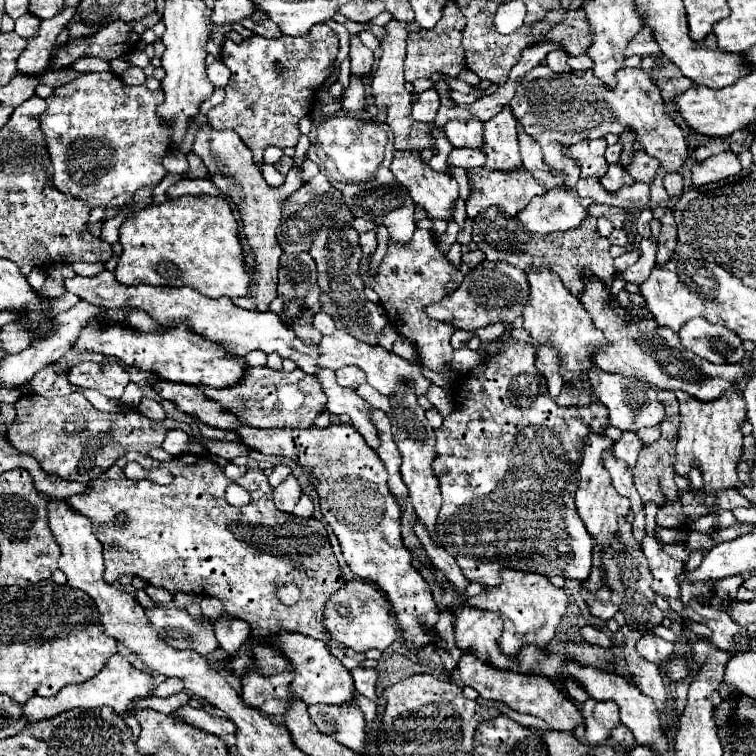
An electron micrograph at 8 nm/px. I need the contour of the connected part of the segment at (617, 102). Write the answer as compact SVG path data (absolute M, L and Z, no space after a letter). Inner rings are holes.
M536 66L524 74L518 84L510 108L518 122L524 126L524 132L528 132L528 136L540 144L544 162L568 176L564 184L568 188L576 186L580 178L580 166L570 156L564 156L564 148L586 138L602 138L608 132L634 132L636 140L644 144L646 154L658 158L662 168L668 172L678 172L678 168L684 166L688 158L688 146L682 130L666 114L660 90L652 84L650 76L642 68L622 68L618 70L616 80L618 82L614 88L592 86L572 72L556 74L548 66Z

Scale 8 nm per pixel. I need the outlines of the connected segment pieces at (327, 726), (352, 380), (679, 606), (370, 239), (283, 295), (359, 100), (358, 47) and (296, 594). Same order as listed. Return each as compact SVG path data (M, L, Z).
M314 704L308 708L308 712L320 732L332 736L336 742L344 744L354 752L364 750L362 742L362 736L366 736L366 732L362 734L364 714L356 704L342 704L342 706Z
M346 366L346 368L340 368L336 370L336 378L338 378L338 384L340 386L346 386L346 388L358 388L360 384L364 384L364 372L360 372L360 368L356 366Z
M664 598L670 606L672 612L676 612L678 616L682 618L692 618L694 622L700 622L700 624L706 624L714 636L712 636L712 642L716 648L720 650L728 650L728 654L734 654L738 644L734 640L732 634L744 634L748 638L750 644L754 644L754 640L746 634L746 628L738 626L726 610L718 610L718 608L712 608L712 606L702 606L698 604L696 600L692 600L692 604L682 604L682 600L668 600Z
M364 232L360 234L360 246L362 246L362 252L364 256L372 256L378 242L376 242L376 232Z
M308 252L296 256L282 254L278 298L270 304L276 306L276 314L282 316L282 306L290 300L304 300L304 306L312 312L320 310L320 288L316 284L316 264Z
M354 76L350 80L350 86L348 86L346 94L344 94L342 108L346 112L360 112L360 110L364 110L364 104L366 104L364 102L364 82L362 82L360 76Z
M352 38L350 44L350 58L352 58L352 74L366 76L372 70L372 62L374 62L374 52L370 48L366 48L364 44L358 42L358 38Z
M284 584L278 588L278 600L282 604L296 604L300 600L300 588L296 584Z

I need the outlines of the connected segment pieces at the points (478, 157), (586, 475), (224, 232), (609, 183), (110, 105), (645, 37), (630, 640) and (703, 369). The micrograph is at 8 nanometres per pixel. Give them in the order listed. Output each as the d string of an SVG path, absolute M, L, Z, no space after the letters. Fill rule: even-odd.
M454 148L448 156L448 164L460 166L464 170L472 170L484 164L484 152L478 148Z
M588 434L586 442L584 442L584 458L582 458L582 466L580 466L580 486L576 490L576 510L578 510L578 516L580 520L584 522L586 530L590 532L590 536L594 538L594 566L592 566L592 572L588 576L588 580L582 582L580 586L580 594L582 598L588 602L590 606L590 614L600 618L602 622L608 622L610 618L614 618L614 614L620 610L620 604L622 604L622 594L618 592L612 592L612 598L610 600L600 600L594 596L596 590L600 588L608 588L604 582L602 582L602 576L604 576L604 564L602 564L602 552L606 552L612 544L612 538L616 538L618 534L618 518L626 518L630 514L630 504L624 496L620 496L616 492L616 488L612 486L612 480L608 476L608 470L602 466L602 452L606 448L612 448L614 440L610 440L606 434Z
M182 196L132 212L120 226L120 244L124 248L114 276L122 284L152 286L190 286L210 298L246 296L250 276L244 268L244 254L238 240L238 222L230 204L222 196Z
M616 164L616 166L610 166L610 168L608 168L608 172L600 178L600 182L602 182L602 186L604 186L606 190L616 192L616 190L620 190L622 186L630 186L634 180L632 180L632 176L628 174L628 170L626 170L624 166Z
M90 72L90 74L78 76L76 80L72 80L66 86L56 88L54 94L50 98L46 98L46 102L48 102L48 108L40 114L40 128L44 132L46 148L50 152L50 160L52 160L52 166L54 166L52 180L54 180L54 186L60 192L72 194L74 198L84 200L90 208L96 208L96 206L106 206L112 198L116 198L122 192L136 192L136 190L140 190L144 186L158 186L160 180L166 176L166 170L162 166L162 158L170 150L168 148L168 124L160 124L160 118L156 116L156 108L164 102L164 92L162 90L148 90L146 86L128 86L128 84L122 82L120 76L116 76L112 72Z
M644 26L628 44L628 50L626 50L626 58L638 54L638 56L644 56L644 54L656 54L660 48L656 46L654 38L652 38L652 30L648 26Z
M624 624L620 631L624 635L624 658L626 658L626 664L628 664L628 672L634 680L634 684L654 700L656 708L658 710L664 710L664 704L666 704L666 690L664 690L664 684L662 684L662 674L660 674L660 668L658 664L652 664L648 660L644 660L644 656L640 656L636 652L636 640L638 640L638 634L632 626Z
M584 272L582 280L584 288L578 294L578 298L592 314L594 326L600 328L604 332L604 338L608 340L608 344L600 348L600 352L596 352L594 356L596 366L612 374L636 376L662 390L688 392L702 402L716 400L722 394L722 390L730 386L744 388L748 374L740 364L712 364L700 356L694 356L694 352L688 352L680 344L680 338L672 332L672 328L660 328L656 322L652 322L652 318L640 312L628 310L630 320L626 320L624 316L612 310L612 292L600 278L592 276L592 272Z

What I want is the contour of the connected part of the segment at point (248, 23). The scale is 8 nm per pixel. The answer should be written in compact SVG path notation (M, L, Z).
M250 16L248 18L244 18L244 20L240 20L240 24L246 28L246 30L250 30L252 34L262 34L262 36L268 36L268 38L274 38L274 36L282 36L282 32L280 32L280 28L272 22L272 20L260 20L260 22L254 22Z

